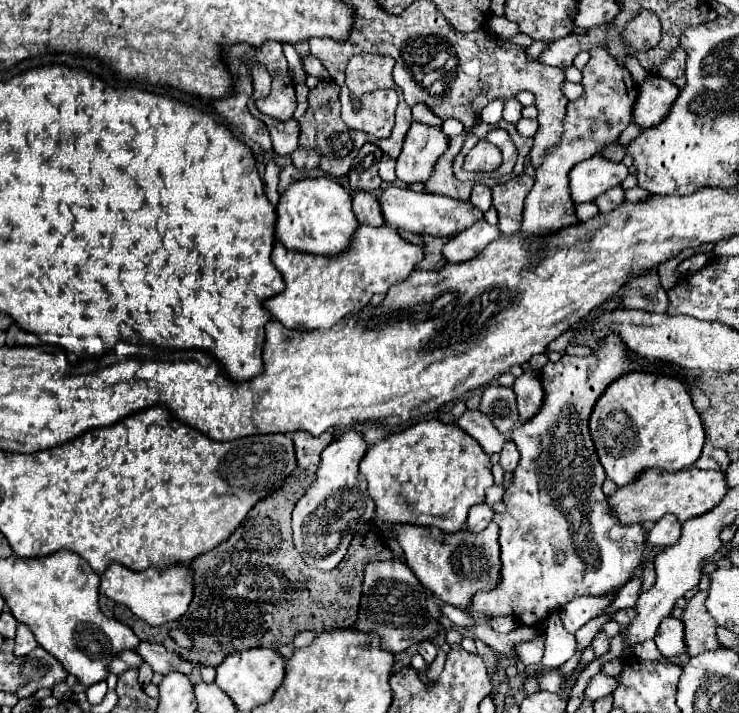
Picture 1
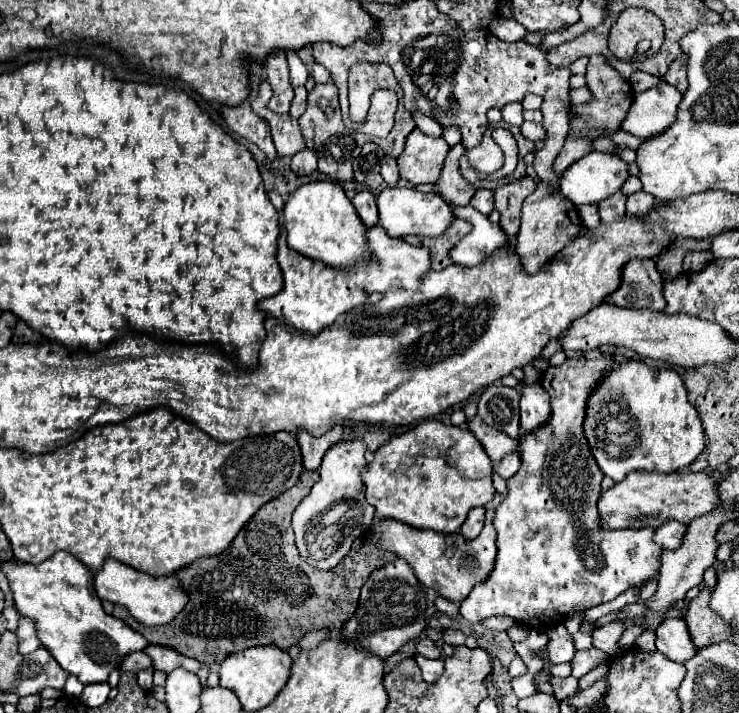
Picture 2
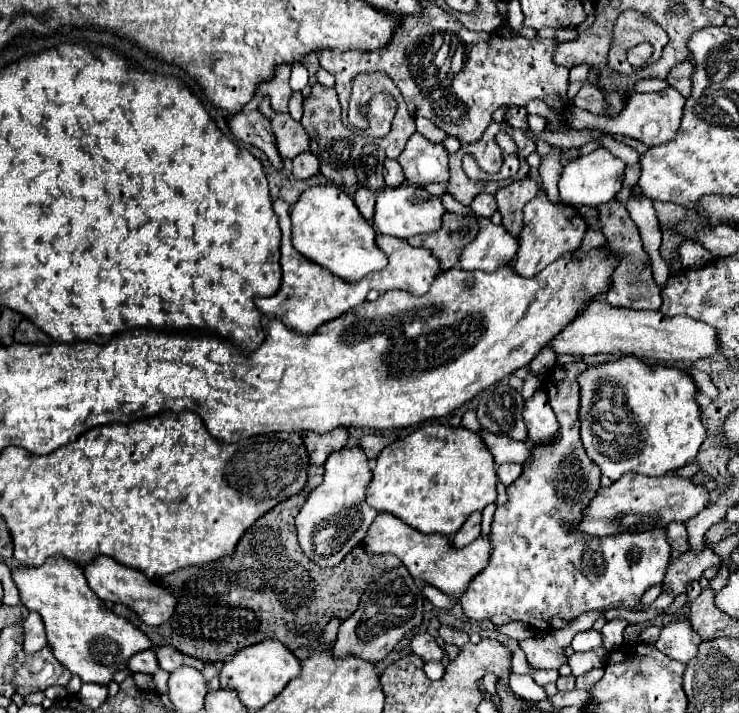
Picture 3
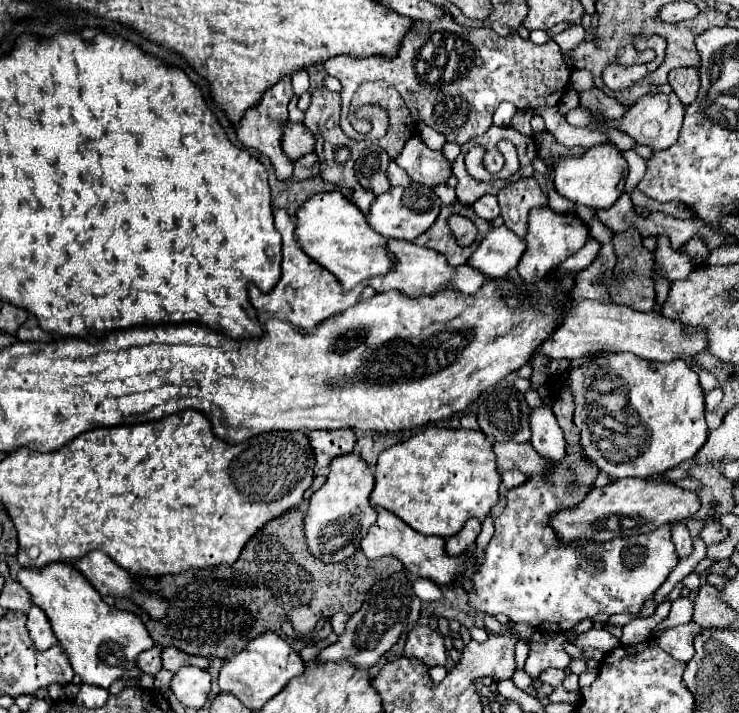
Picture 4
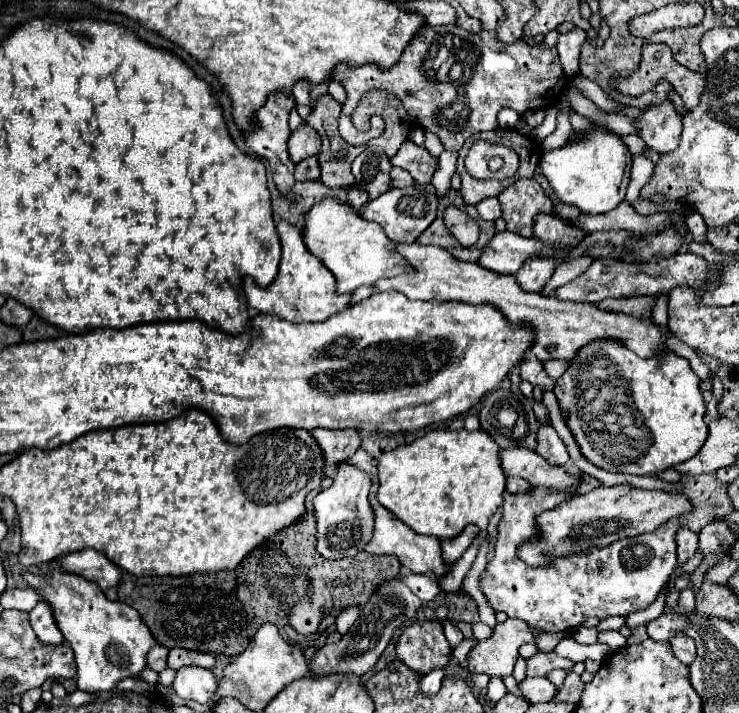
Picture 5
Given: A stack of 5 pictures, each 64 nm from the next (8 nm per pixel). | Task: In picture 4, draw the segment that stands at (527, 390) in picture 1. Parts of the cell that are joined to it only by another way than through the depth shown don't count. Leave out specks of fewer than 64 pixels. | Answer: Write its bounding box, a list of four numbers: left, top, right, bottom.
[530,404,566,462]

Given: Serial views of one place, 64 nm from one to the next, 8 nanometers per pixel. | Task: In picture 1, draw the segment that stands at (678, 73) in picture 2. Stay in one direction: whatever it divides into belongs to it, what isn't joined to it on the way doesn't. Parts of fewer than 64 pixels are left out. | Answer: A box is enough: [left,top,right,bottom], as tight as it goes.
[660,48,686,88]

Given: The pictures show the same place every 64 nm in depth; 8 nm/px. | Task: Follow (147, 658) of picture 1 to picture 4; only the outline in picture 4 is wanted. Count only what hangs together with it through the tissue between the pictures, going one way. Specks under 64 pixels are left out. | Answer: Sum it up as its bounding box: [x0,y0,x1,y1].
[162,648,210,672]

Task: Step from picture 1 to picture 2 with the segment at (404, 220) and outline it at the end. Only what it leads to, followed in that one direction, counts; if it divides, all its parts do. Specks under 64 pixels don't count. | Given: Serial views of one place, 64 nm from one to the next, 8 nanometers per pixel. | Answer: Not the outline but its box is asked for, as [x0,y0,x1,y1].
[376,186,454,238]

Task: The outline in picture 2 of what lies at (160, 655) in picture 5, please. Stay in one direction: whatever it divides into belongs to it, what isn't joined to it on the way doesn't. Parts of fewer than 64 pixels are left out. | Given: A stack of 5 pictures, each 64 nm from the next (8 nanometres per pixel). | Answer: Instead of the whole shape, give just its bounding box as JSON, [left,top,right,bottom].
[120,652,152,672]

